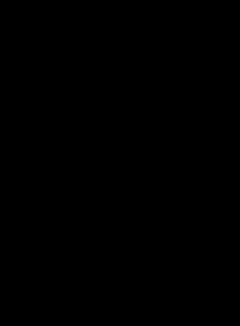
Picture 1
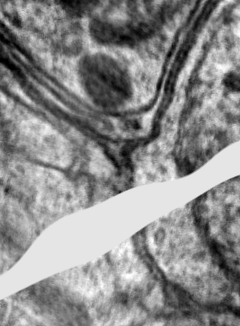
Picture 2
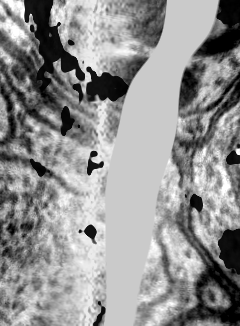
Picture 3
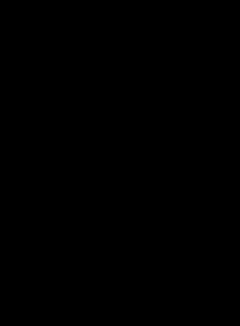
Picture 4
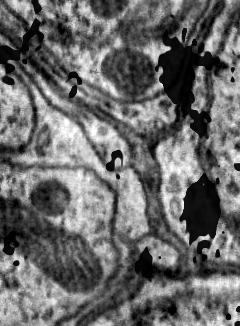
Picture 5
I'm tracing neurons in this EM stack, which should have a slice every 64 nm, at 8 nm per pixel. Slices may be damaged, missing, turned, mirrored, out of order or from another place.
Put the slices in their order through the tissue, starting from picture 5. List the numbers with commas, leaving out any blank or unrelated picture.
5, 2, 3

